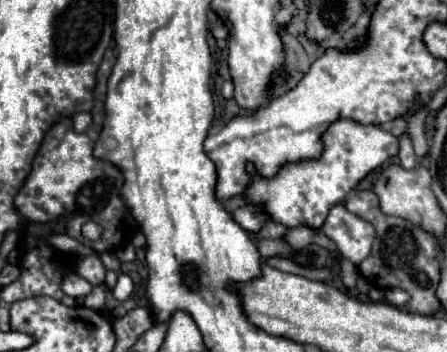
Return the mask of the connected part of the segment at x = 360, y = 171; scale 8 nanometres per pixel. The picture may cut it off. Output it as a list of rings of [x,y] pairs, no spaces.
[[[336,119],[322,133],[322,153],[316,159],[284,163],[274,177],[262,177],[258,169],[248,163],[250,183],[244,189],[248,205],[262,207],[270,221],[284,227],[310,227],[322,229],[328,211],[336,205],[344,205],[348,193],[374,169],[384,165],[390,157],[398,155],[398,139],[380,129],[378,125],[362,125],[352,119]]]

